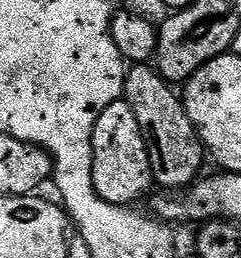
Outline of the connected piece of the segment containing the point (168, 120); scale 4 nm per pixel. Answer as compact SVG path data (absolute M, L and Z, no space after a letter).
M152 64L133 65L125 74L123 100L135 111L139 127L149 148L153 180L162 190L181 191L202 176L201 164L207 161L207 150L201 144L197 129L185 110L184 100Z

